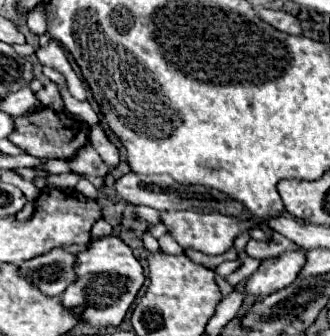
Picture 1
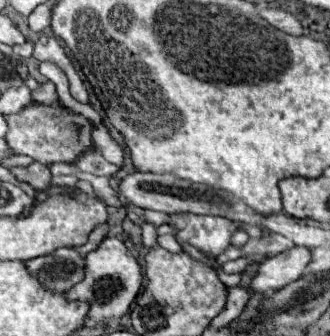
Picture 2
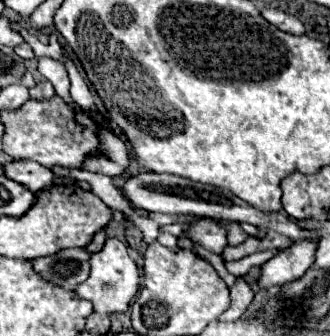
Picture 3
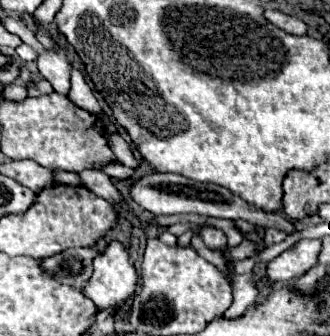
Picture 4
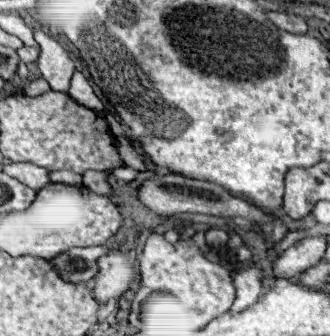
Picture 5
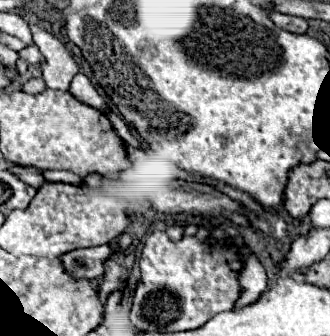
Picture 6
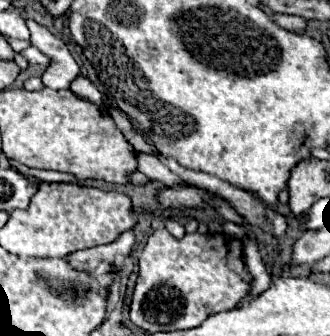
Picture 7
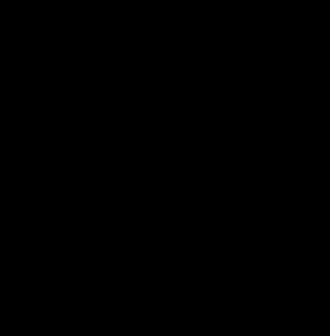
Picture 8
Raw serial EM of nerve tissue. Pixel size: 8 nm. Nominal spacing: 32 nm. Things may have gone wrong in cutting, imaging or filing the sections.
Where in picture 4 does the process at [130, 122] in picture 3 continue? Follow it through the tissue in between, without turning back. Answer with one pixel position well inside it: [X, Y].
[212, 88]

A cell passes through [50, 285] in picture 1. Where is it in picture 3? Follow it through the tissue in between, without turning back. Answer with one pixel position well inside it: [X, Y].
[71, 268]

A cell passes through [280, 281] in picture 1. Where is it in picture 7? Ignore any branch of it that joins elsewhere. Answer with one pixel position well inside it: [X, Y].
[315, 246]

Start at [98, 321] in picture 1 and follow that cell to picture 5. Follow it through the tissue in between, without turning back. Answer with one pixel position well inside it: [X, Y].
[115, 278]

